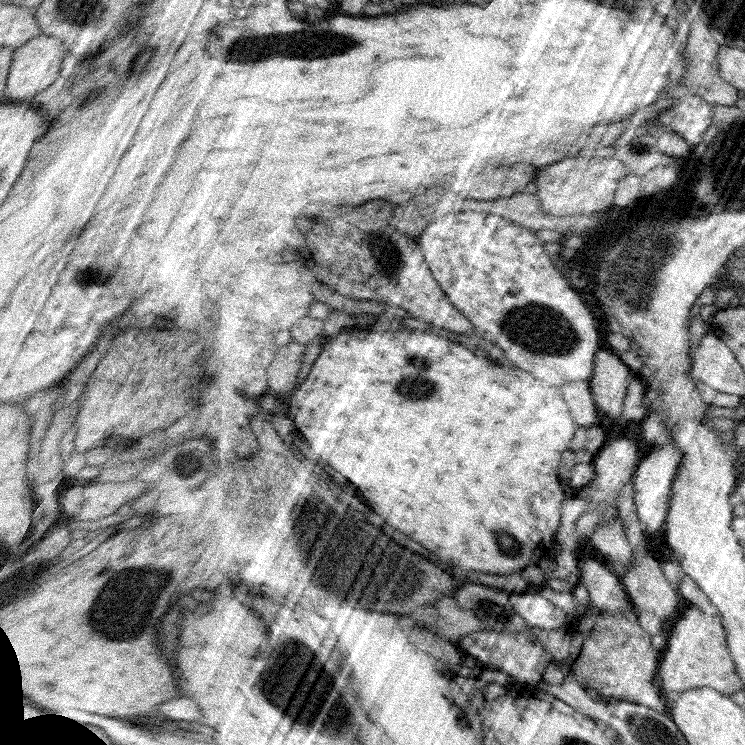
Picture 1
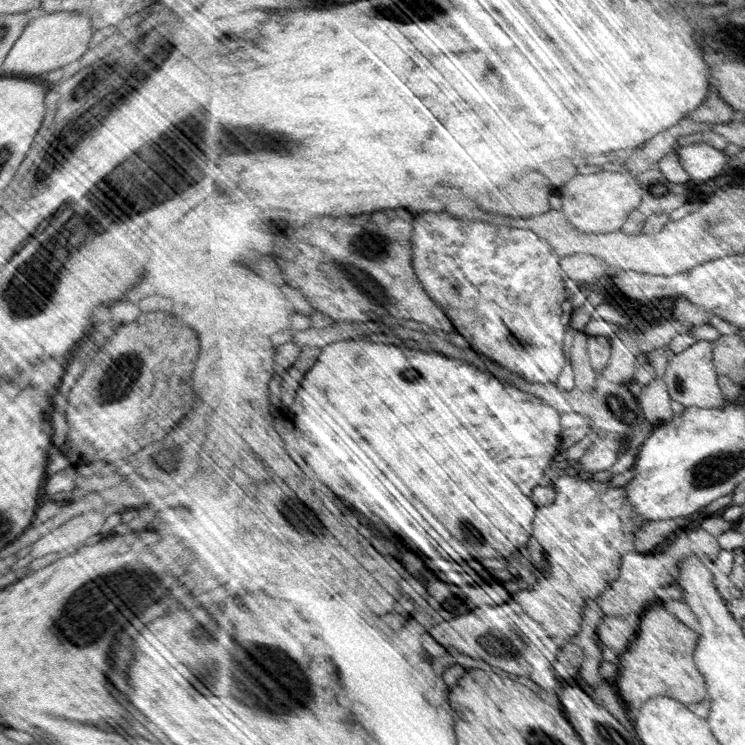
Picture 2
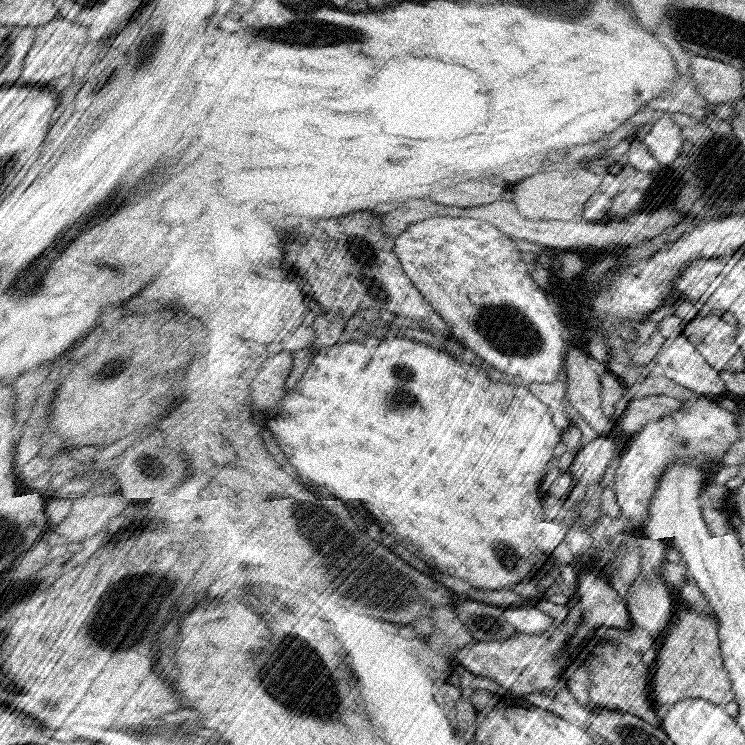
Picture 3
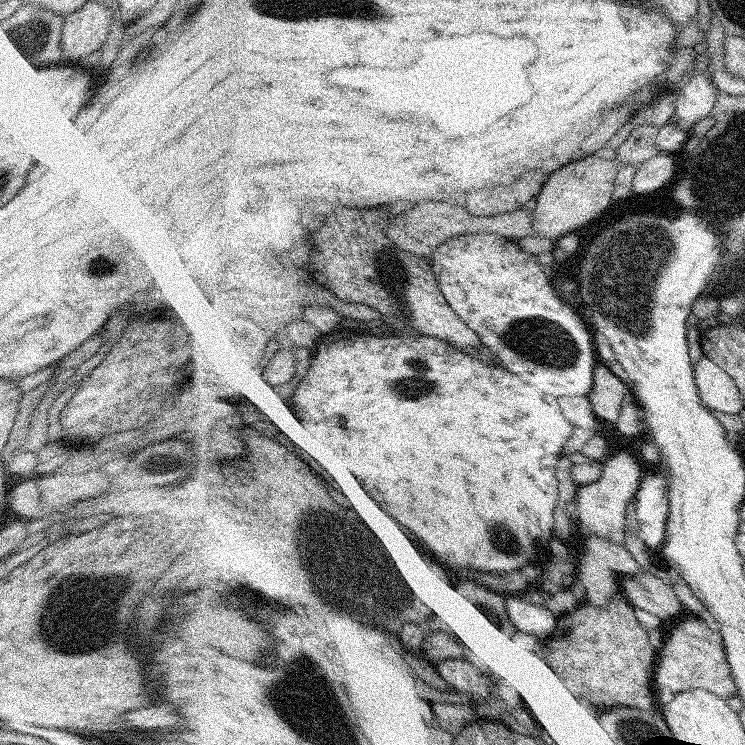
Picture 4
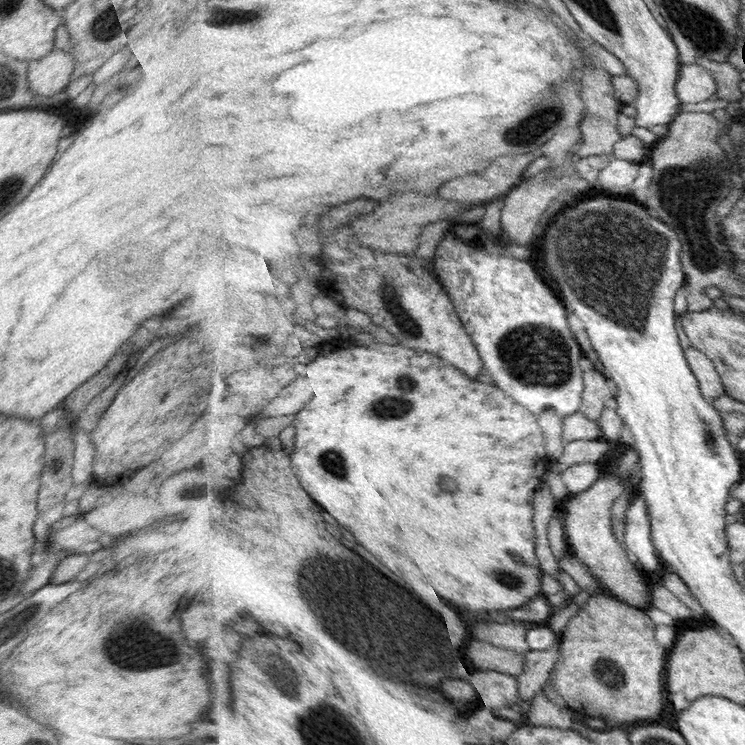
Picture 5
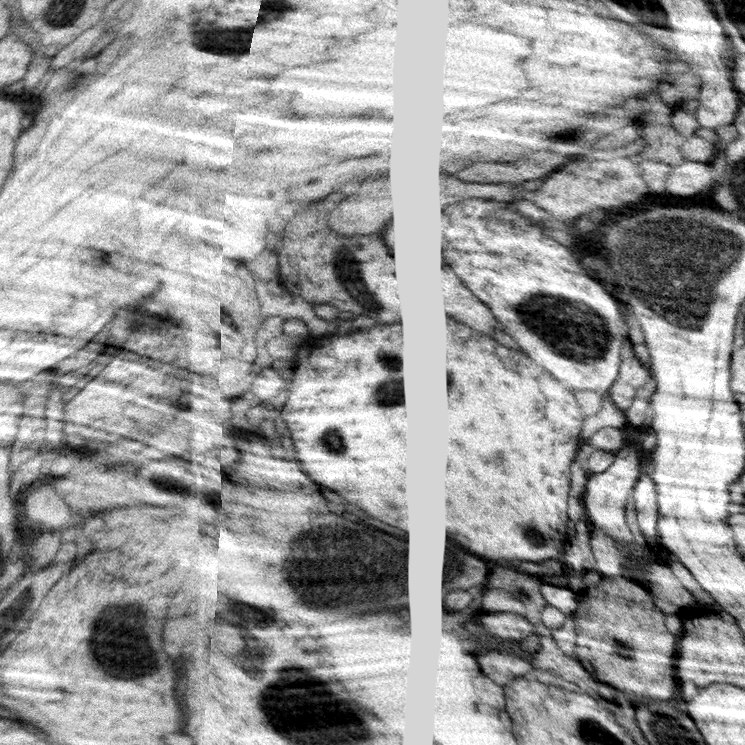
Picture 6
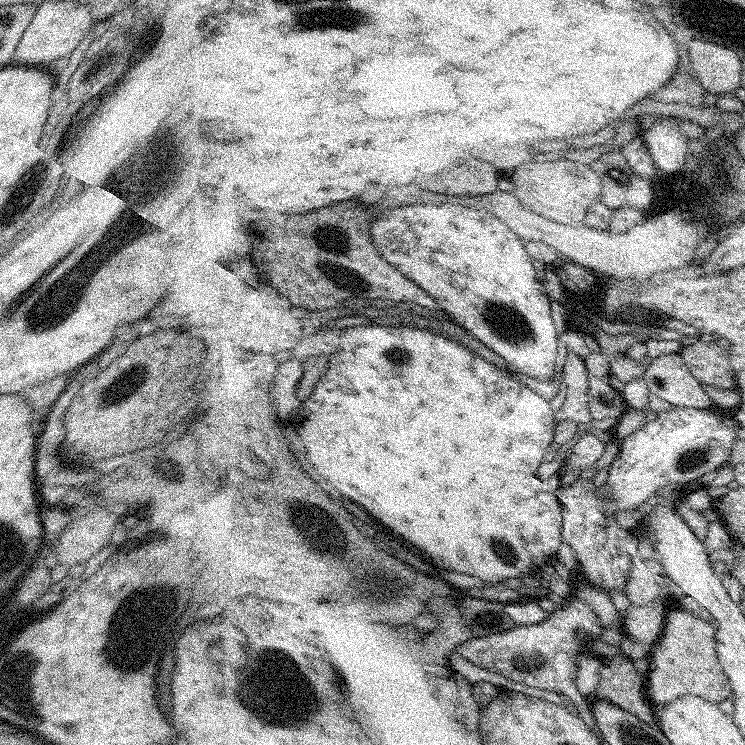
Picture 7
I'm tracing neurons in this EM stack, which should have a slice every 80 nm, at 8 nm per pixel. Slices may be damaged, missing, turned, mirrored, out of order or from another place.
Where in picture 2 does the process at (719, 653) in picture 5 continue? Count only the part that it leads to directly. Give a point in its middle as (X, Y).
(663, 663)

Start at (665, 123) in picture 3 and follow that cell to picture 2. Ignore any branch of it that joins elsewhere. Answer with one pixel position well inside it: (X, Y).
(703, 162)

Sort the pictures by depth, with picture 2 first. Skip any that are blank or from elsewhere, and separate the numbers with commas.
2, 7, 3, 1, 4, 6, 5

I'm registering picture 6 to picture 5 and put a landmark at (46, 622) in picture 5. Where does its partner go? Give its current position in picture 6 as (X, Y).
(39, 617)

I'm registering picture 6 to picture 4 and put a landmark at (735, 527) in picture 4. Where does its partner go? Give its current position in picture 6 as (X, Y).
(724, 505)

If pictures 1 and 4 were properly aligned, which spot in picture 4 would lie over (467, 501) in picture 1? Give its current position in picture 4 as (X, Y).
(458, 483)

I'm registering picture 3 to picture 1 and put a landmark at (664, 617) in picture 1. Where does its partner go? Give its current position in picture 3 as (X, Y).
(663, 626)

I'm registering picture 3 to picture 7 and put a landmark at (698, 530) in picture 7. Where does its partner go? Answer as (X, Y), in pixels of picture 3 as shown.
(707, 527)

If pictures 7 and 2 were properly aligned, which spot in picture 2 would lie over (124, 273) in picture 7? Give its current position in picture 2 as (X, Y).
(100, 254)

